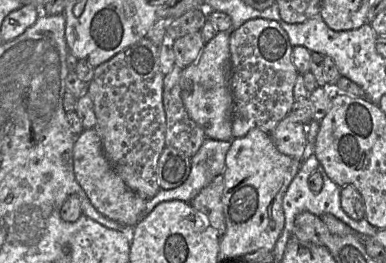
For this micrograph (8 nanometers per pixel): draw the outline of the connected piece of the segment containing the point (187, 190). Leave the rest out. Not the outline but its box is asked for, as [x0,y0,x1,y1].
[145,137,231,215]

